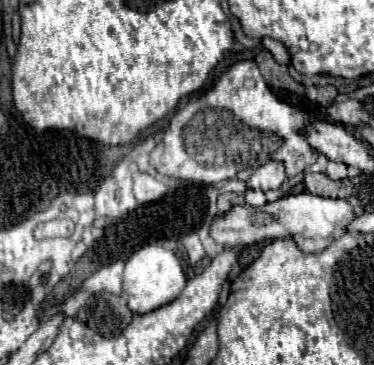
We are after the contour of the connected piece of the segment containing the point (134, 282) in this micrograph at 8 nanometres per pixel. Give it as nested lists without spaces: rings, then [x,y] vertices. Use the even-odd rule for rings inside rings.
[[[146,244],[138,248],[128,260],[124,268],[124,296],[128,298],[128,308],[134,314],[146,314],[156,310],[170,300],[174,300],[186,284],[186,276],[176,254],[160,244]]]

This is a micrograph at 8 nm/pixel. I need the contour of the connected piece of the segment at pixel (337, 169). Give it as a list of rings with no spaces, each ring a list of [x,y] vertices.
[[[328,162],[326,176],[332,178],[332,180],[342,180],[342,178],[346,178],[346,176],[348,176],[346,164],[342,164],[342,162]]]

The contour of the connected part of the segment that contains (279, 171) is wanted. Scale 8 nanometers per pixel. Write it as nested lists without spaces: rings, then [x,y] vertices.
[[[266,162],[264,166],[260,166],[254,176],[246,182],[248,188],[254,188],[254,190],[262,190],[262,192],[268,192],[268,190],[274,190],[274,188],[280,188],[284,182],[286,182],[286,170],[284,170],[284,164],[282,162]]]

